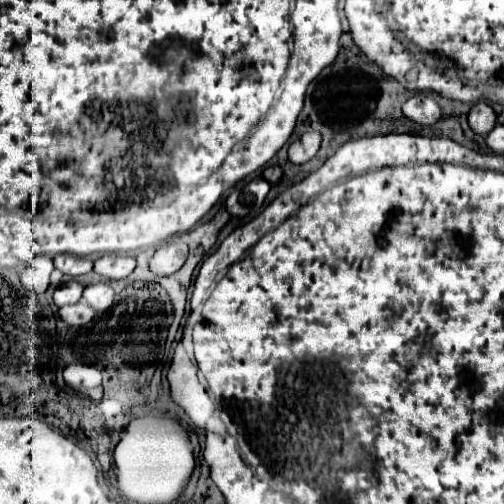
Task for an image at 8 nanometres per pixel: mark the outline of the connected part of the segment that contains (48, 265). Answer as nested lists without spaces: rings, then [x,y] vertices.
[[[37,256],[21,274],[21,282],[27,290],[35,294],[43,294],[49,286],[51,272],[53,272],[53,260],[49,256]]]

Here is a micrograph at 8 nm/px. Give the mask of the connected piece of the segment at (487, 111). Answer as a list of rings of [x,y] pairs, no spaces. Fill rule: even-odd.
[[[477,102],[471,112],[469,112],[469,126],[475,134],[479,136],[487,136],[497,124],[497,116],[493,112],[493,108],[485,102]]]

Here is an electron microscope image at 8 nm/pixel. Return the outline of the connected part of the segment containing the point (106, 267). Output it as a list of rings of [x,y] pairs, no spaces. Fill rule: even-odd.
[[[109,254],[109,256],[101,256],[93,262],[93,270],[109,280],[125,278],[133,272],[133,268],[135,268],[135,258],[131,258],[131,256]]]

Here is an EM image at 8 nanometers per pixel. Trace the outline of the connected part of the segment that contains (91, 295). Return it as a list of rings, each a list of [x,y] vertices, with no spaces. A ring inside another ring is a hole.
[[[99,282],[99,284],[91,284],[83,290],[83,298],[85,302],[97,310],[97,312],[105,312],[109,306],[113,306],[113,288],[107,282]]]

